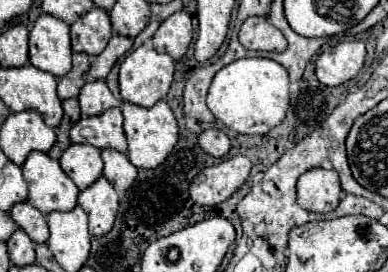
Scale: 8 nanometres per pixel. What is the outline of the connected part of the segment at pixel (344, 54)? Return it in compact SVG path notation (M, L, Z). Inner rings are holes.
M361 40L339 42L323 52L315 62L317 80L325 86L339 86L357 76L365 62L365 44Z

